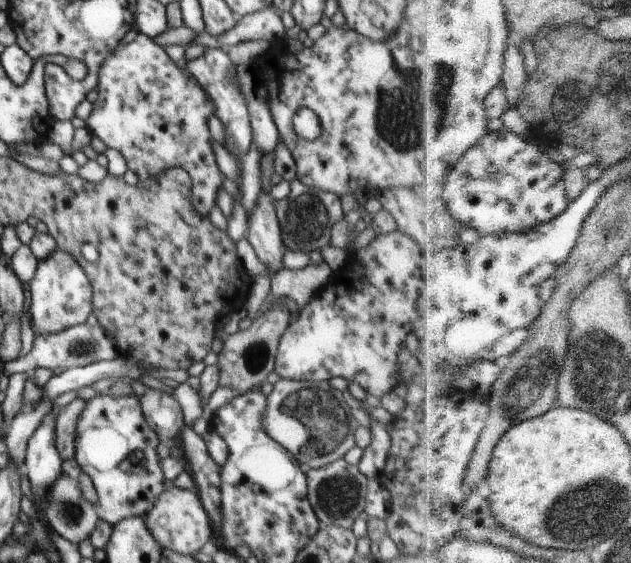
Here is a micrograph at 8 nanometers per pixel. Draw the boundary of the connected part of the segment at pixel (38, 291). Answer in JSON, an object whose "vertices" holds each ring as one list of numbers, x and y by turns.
{"vertices":[[60,247,50,258,38,261,30,288,30,323,34,334,58,334,82,322,93,311,93,285,82,267]]}

